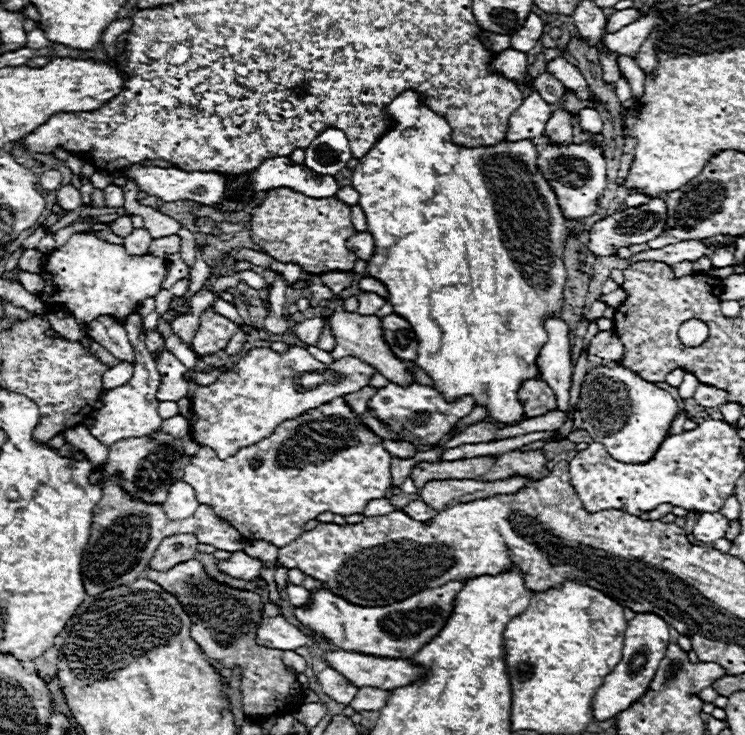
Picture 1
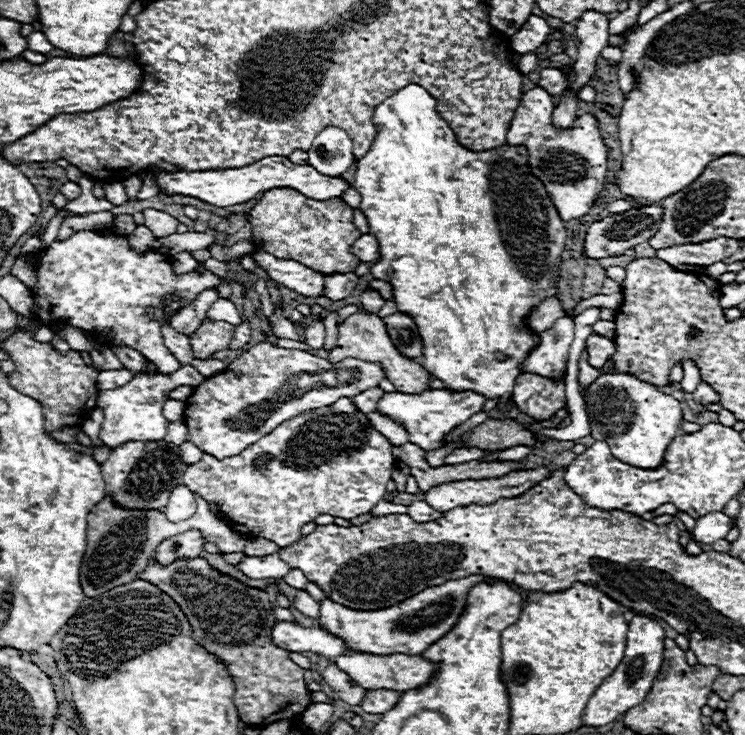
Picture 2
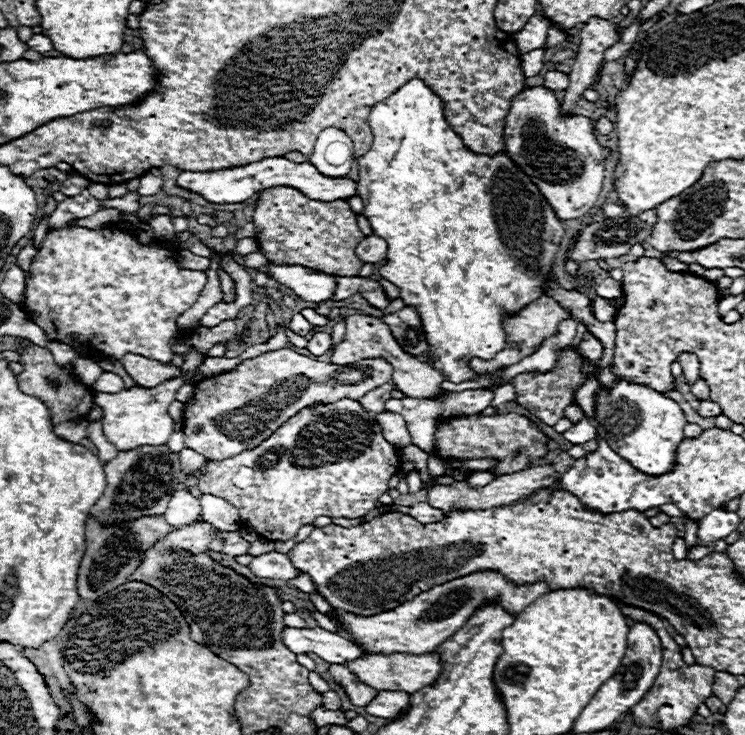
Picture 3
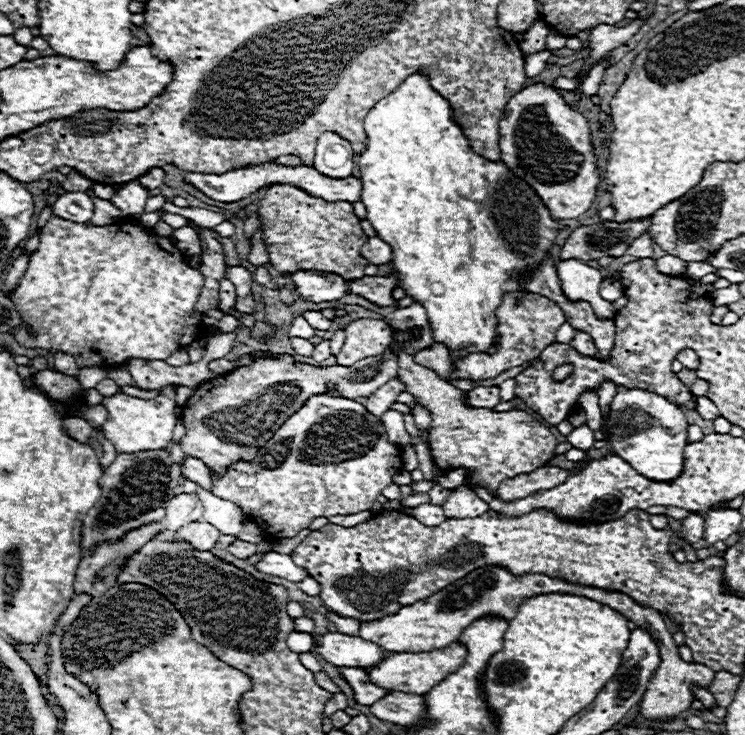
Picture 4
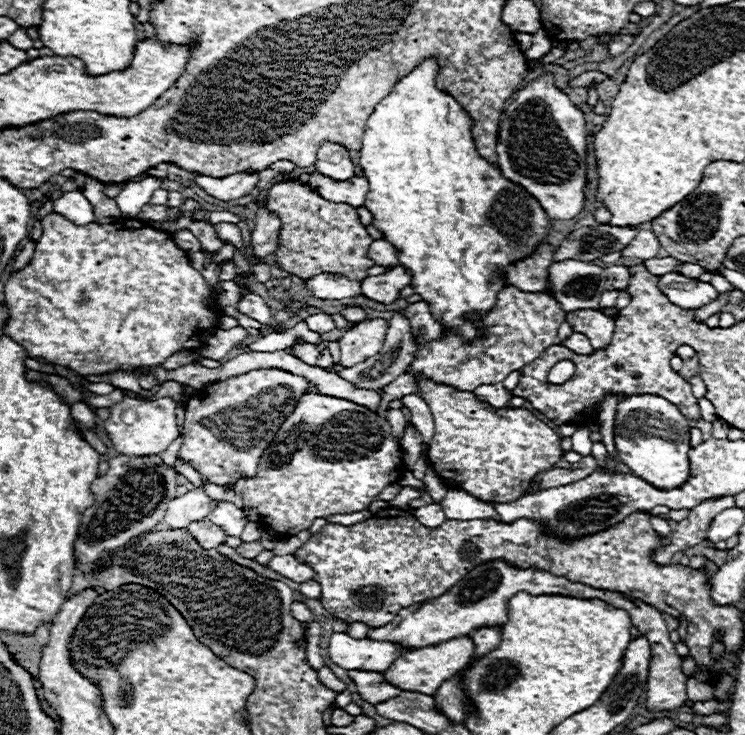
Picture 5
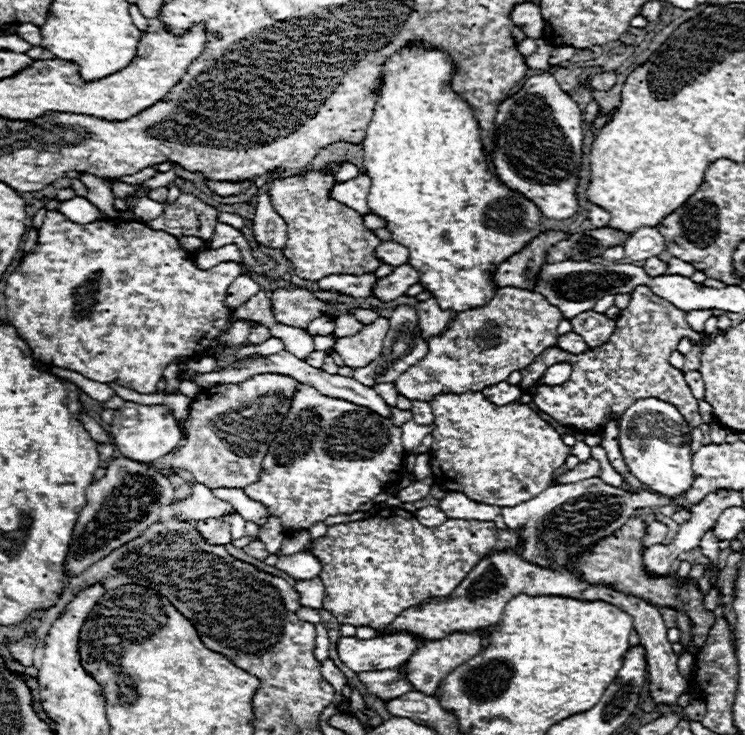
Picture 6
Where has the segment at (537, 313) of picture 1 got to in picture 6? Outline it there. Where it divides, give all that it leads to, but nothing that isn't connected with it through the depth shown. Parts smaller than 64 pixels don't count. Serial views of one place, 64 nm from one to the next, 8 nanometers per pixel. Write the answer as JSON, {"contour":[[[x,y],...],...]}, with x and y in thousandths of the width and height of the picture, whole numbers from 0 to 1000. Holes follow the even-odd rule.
{"contour":[[[553,60],[550,65],[540,65],[537,71],[523,76],[523,82],[515,87],[515,103],[513,103],[513,112],[510,112],[510,131],[507,131],[507,136],[502,141],[502,155],[499,155],[499,163],[497,163],[494,174],[491,174],[491,188],[489,188],[486,199],[489,199],[489,229],[491,229],[491,237],[499,245],[494,280],[499,283],[499,288],[505,294],[510,294],[510,297],[515,297],[521,302],[518,310],[526,316],[526,327],[550,340],[550,356],[548,359],[556,362],[558,367],[564,367],[564,386],[569,386],[572,395],[583,400],[583,405],[588,408],[591,419],[620,424],[620,422],[652,416],[660,408],[660,403],[666,397],[666,389],[658,381],[660,367],[666,367],[666,359],[674,359],[677,354],[682,354],[682,348],[687,348],[690,343],[703,337],[714,324],[722,321],[722,316],[728,313],[725,310],[728,291],[719,283],[719,278],[714,278],[711,272],[706,272],[695,261],[687,261],[685,256],[679,256],[666,242],[666,237],[655,229],[655,215],[650,210],[647,190],[644,190],[642,163],[636,161],[636,152],[634,152],[631,141],[623,139],[623,133],[615,131],[607,122],[607,117],[604,117],[609,98],[612,98],[612,93],[607,87],[604,73],[593,71],[593,68],[585,68],[585,65],[572,68],[564,60]]]}

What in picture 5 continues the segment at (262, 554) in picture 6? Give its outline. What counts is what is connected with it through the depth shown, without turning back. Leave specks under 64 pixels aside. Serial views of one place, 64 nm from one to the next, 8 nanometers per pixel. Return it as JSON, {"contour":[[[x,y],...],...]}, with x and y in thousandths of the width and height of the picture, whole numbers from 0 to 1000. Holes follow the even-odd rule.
{"contour":[[[328,737],[328,740],[322,740],[322,743],[317,746],[317,751],[325,754],[328,759],[344,759],[352,748],[354,748],[354,746],[352,746],[349,737]]]}

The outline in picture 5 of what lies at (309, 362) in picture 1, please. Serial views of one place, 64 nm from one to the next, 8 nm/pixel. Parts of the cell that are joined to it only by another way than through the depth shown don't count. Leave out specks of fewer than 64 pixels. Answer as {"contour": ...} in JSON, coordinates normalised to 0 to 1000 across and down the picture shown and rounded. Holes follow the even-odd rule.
{"contour":[[[540,422],[529,424],[529,430],[523,433],[523,446],[521,446],[521,454],[518,454],[518,465],[513,471],[513,476],[489,490],[486,495],[478,495],[472,501],[464,501],[462,506],[456,506],[456,512],[483,528],[491,528],[491,531],[507,531],[518,522],[523,522],[526,517],[532,517],[537,509],[542,509],[548,503],[548,498],[556,493],[558,482],[564,479],[564,471],[558,468],[556,463],[556,454],[553,454],[553,444],[550,444],[550,435],[540,427]],[[338,503],[263,531],[250,547],[247,601],[239,623],[268,642],[271,656],[293,661],[344,648],[354,610],[411,531],[419,531],[419,525],[405,512],[381,503]]]}

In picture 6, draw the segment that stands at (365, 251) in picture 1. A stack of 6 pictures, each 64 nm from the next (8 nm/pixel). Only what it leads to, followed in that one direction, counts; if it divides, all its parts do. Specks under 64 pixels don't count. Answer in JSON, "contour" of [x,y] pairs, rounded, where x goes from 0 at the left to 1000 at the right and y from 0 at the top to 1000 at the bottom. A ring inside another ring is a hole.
{"contour":[[[515,329],[510,332],[510,337],[505,340],[505,348],[510,348],[510,354],[515,354],[515,359],[523,359],[523,362],[540,362],[540,359],[548,359],[548,340],[532,329]]]}

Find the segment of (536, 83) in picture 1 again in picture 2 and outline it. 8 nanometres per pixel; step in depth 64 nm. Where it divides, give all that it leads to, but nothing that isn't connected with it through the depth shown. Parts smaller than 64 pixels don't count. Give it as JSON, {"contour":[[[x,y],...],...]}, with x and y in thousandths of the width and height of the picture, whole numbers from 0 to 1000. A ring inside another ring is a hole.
{"contour":[[[733,93],[733,95],[728,95],[728,101],[725,101],[722,117],[728,117],[738,131],[749,131],[749,128],[754,128],[754,125],[760,122],[762,112],[760,112],[760,103],[757,103],[752,95],[746,95],[746,93]]]}

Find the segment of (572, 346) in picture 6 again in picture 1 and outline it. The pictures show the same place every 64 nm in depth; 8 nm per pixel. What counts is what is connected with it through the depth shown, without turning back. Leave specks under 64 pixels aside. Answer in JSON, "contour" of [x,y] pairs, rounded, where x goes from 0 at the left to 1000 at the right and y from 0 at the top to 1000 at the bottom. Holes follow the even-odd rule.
{"contour":[[[803,452],[789,468],[789,493],[811,498],[835,487],[835,468],[824,452]]]}

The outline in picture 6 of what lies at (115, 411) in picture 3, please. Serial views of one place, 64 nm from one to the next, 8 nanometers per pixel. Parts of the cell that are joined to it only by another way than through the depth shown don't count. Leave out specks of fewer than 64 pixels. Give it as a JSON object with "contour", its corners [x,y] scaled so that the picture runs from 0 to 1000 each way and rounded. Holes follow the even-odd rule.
{"contour":[[[166,547],[166,555],[183,555],[185,563],[188,563],[188,574],[183,580],[172,582],[172,580],[164,580],[164,574],[161,574],[161,558],[156,558],[153,577],[145,582],[148,593],[153,599],[156,612],[166,623],[199,631],[199,629],[207,629],[207,626],[217,623],[220,618],[231,615],[244,601],[244,590],[239,585],[231,563],[226,561],[226,555],[220,555],[220,552],[191,552],[191,550],[180,550],[180,547]]]}

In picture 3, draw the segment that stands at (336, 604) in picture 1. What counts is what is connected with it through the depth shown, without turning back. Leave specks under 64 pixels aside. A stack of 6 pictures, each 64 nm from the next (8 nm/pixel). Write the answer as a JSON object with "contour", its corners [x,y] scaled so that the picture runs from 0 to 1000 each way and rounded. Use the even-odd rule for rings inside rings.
{"contour":[[[650,776],[650,778],[634,778],[623,786],[612,786],[593,797],[585,797],[577,805],[564,808],[558,816],[550,816],[548,822],[537,822],[537,827],[529,827],[526,833],[513,833],[505,838],[472,838],[462,833],[451,833],[451,835],[456,841],[454,854],[462,857],[475,871],[483,871],[489,882],[494,882],[502,890],[529,890],[529,887],[572,890],[572,887],[580,887],[583,882],[591,882],[604,865],[609,865],[628,846],[628,841],[650,822],[668,819],[679,833],[698,835],[703,824],[709,824],[725,808],[736,808],[736,805],[738,800],[730,789],[701,797],[679,789],[671,778]]]}

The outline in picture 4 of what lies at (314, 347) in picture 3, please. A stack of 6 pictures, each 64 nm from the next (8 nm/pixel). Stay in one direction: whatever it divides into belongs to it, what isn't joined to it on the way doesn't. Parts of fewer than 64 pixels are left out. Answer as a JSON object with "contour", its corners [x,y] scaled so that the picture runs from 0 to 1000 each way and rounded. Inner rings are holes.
{"contour":[[[432,463],[430,468],[424,468],[421,473],[421,484],[419,484],[419,495],[432,495],[435,490],[440,490],[446,482],[443,482],[443,465],[440,463]]]}

